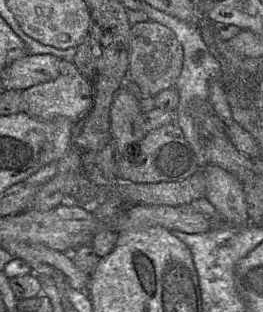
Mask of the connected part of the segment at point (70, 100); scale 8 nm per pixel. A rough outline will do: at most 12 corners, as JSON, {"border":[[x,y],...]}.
{"border":[[62,60],[56,78],[21,91],[23,112],[78,120],[92,85]]}

